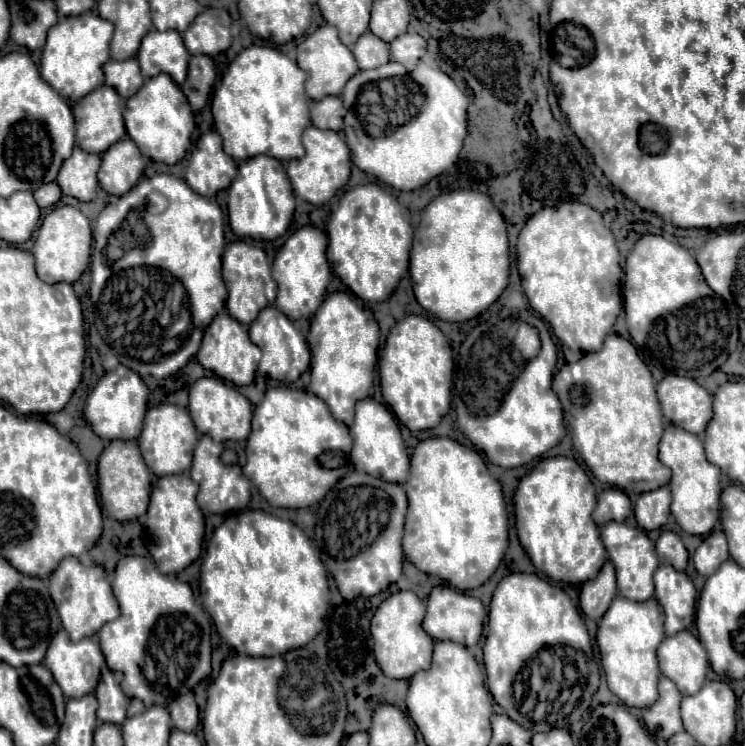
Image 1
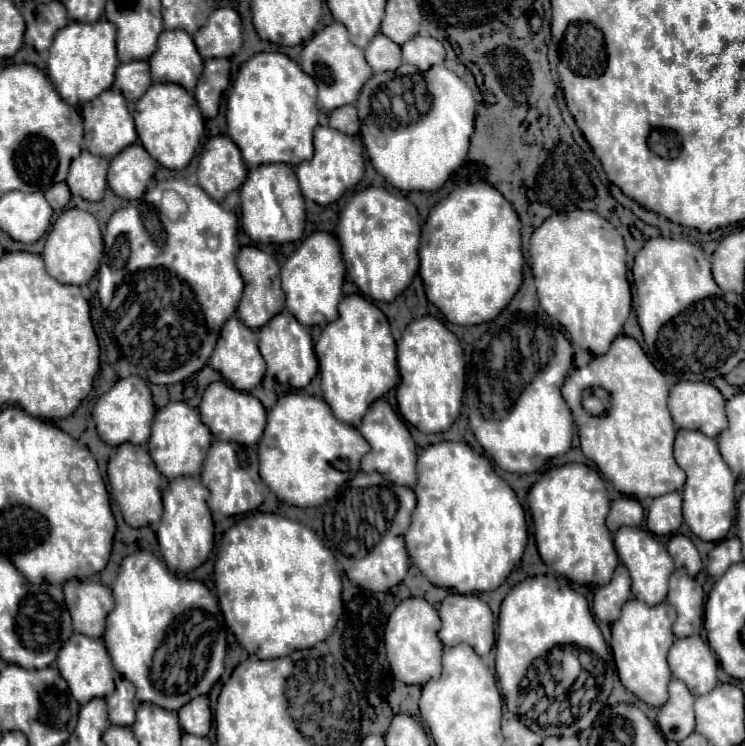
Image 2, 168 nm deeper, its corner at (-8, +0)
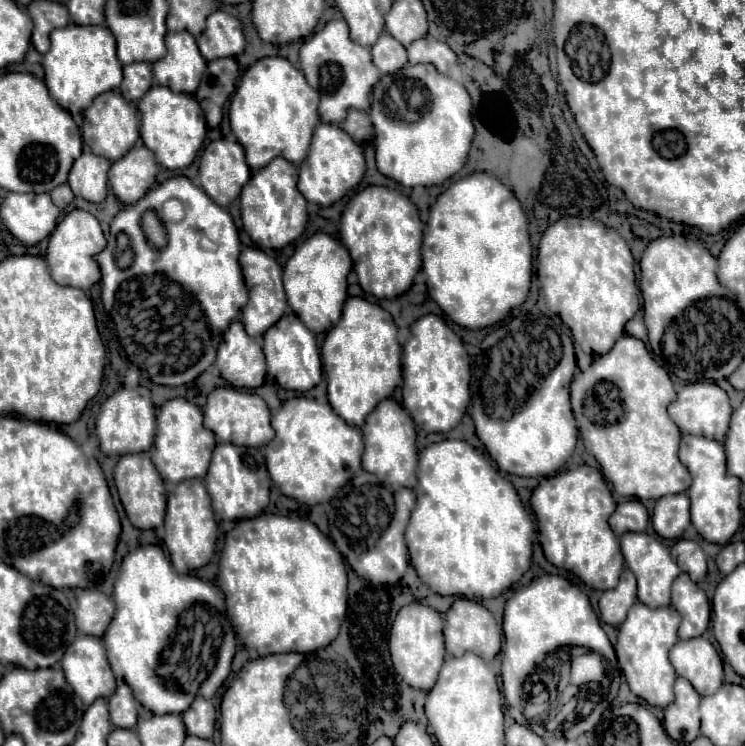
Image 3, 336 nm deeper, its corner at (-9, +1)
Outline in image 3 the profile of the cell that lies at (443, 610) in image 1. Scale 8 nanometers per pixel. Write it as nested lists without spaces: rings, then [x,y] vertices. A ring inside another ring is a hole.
[[[457,598],[451,604],[451,608],[445,614],[443,634],[445,634],[445,650],[453,656],[459,656],[459,654],[471,650],[489,662],[495,658],[495,654],[501,648],[501,632],[499,632],[499,626],[497,626],[493,614],[481,602],[467,600],[467,598]]]

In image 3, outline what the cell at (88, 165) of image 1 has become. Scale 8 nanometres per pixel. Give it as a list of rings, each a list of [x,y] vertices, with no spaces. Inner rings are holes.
[[[83,152],[69,174],[69,186],[75,196],[89,202],[103,202],[107,196],[107,170],[109,160],[91,152]]]

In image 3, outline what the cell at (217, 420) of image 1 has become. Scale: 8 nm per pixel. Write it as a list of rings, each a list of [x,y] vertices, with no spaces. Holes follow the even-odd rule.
[[[231,386],[215,388],[207,396],[207,404],[203,408],[205,412],[205,426],[215,434],[217,442],[231,442],[235,446],[263,446],[271,438],[275,438],[275,430],[269,424],[269,408],[265,400],[257,394],[239,392]]]

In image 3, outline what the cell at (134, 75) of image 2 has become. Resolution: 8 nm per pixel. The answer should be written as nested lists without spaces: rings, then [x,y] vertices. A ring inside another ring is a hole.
[[[133,62],[123,66],[123,82],[121,82],[121,94],[129,102],[137,102],[153,84],[151,64],[147,62]]]

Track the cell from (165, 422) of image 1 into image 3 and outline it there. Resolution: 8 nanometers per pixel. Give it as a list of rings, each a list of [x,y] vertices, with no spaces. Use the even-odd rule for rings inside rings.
[[[185,398],[167,400],[157,412],[157,436],[151,448],[151,460],[155,468],[173,484],[189,478],[203,478],[215,448],[215,436],[203,426],[203,412],[199,406],[187,402]]]

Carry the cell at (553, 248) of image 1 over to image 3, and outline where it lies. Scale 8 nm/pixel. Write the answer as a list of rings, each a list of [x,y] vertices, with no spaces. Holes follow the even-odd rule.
[[[559,218],[543,232],[537,248],[537,280],[549,310],[561,316],[573,332],[573,340],[593,354],[607,354],[623,334],[625,322],[639,310],[633,256],[627,242],[619,232],[593,218]]]

